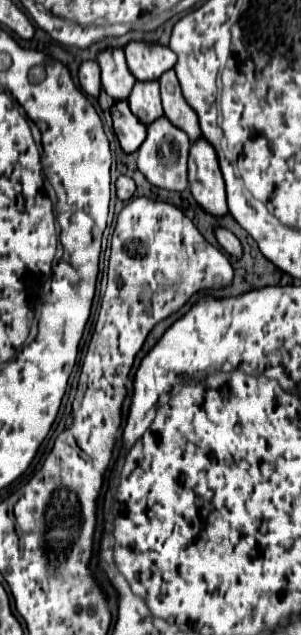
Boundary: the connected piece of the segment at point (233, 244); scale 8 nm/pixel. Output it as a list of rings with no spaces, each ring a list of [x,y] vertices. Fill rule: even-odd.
[[[217,227],[217,229],[215,229],[215,237],[217,237],[219,245],[221,245],[227,253],[231,253],[233,257],[241,257],[241,243],[239,243],[239,239],[237,239],[229,229]]]

